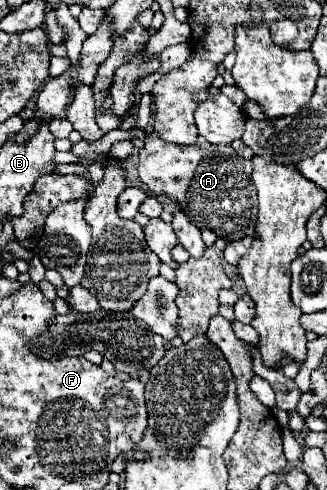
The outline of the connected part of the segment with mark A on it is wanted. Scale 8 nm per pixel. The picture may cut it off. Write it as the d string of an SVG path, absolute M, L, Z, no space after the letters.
M149 133L145 139L145 147L139 151L139 179L149 187L155 195L165 195L171 199L177 209L185 211L189 221L197 225L201 231L211 229L217 237L223 237L227 241L237 241L245 235L255 233L255 221L257 221L257 191L251 181L251 161L239 157L231 145L211 145L203 137L197 139L193 145L175 145L165 143L155 133Z

